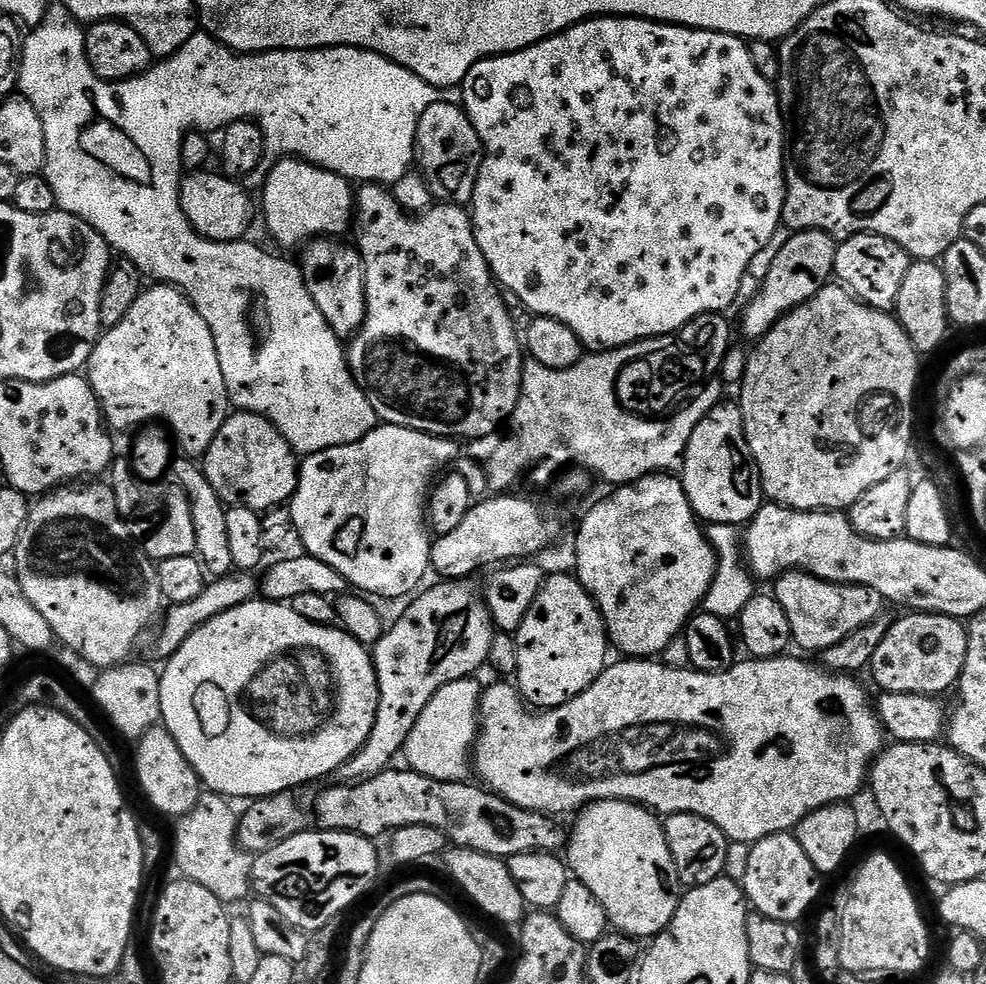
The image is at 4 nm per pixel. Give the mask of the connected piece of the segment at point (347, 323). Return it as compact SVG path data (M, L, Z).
M317 238L303 245L298 257L300 272L304 275L306 290L314 298L322 318L330 322L334 334L342 342L351 341L366 318L366 272L360 253L355 247L348 248L336 238Z

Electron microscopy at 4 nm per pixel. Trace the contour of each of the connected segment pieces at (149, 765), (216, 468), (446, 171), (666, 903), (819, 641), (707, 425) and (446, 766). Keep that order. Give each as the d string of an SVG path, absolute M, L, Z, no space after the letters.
M157 726L151 728L145 736L141 736L136 748L136 776L140 779L140 788L148 795L148 800L164 816L179 818L194 810L200 801L202 785L200 776L190 766L190 762L182 754L180 747L167 728Z
M237 411L218 430L202 457L202 469L210 486L225 505L252 508L267 513L267 508L287 505L300 481L300 464L282 434L265 416Z
M438 104L426 108L422 122L418 122L416 154L418 171L424 176L433 201L471 205L480 163L484 161L484 144L463 107Z
M595 800L593 804L585 804L579 809L574 819L576 821L572 828L570 824L566 845L566 863L571 875L580 880L582 886L587 886L598 902L602 902L609 925L617 933L633 938L655 938L658 933L665 931L680 905L682 885L670 854L670 846L666 842L661 817L651 808L629 800Z
M786 572L775 581L774 595L786 610L786 618L790 618L790 630L795 647L805 648L808 652L819 654L842 642L854 630L877 620L886 608L885 600L878 590L867 588L861 584L835 584L829 580L819 580L808 572Z
M721 402L716 404L700 419L698 426L694 426L694 434L690 434L690 442L684 451L682 483L688 495L690 506L695 510L697 517L709 525L744 526L758 514L758 510L765 503L766 497L764 488L760 484L760 471L756 469L752 451L746 442L744 419L740 413L739 403Z
M469 678L450 682L426 702L426 710L414 722L414 730L404 743L402 753L407 767L426 778L442 782L464 782L474 772L474 745L480 730L480 697L482 684L479 679Z

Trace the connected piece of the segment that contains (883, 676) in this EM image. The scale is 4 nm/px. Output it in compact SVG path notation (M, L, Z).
M913 611L904 614L901 620L893 619L886 638L874 650L870 673L880 692L939 697L944 694L940 692L959 685L967 649L968 630L957 617Z

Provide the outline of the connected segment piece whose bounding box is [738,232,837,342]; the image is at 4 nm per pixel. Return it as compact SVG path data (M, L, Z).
M792 232L786 246L775 258L766 278L759 281L756 297L744 312L744 321L738 328L751 342L758 342L788 312L793 312L800 304L805 304L818 290L822 290L833 279L834 258L837 241L827 232Z

